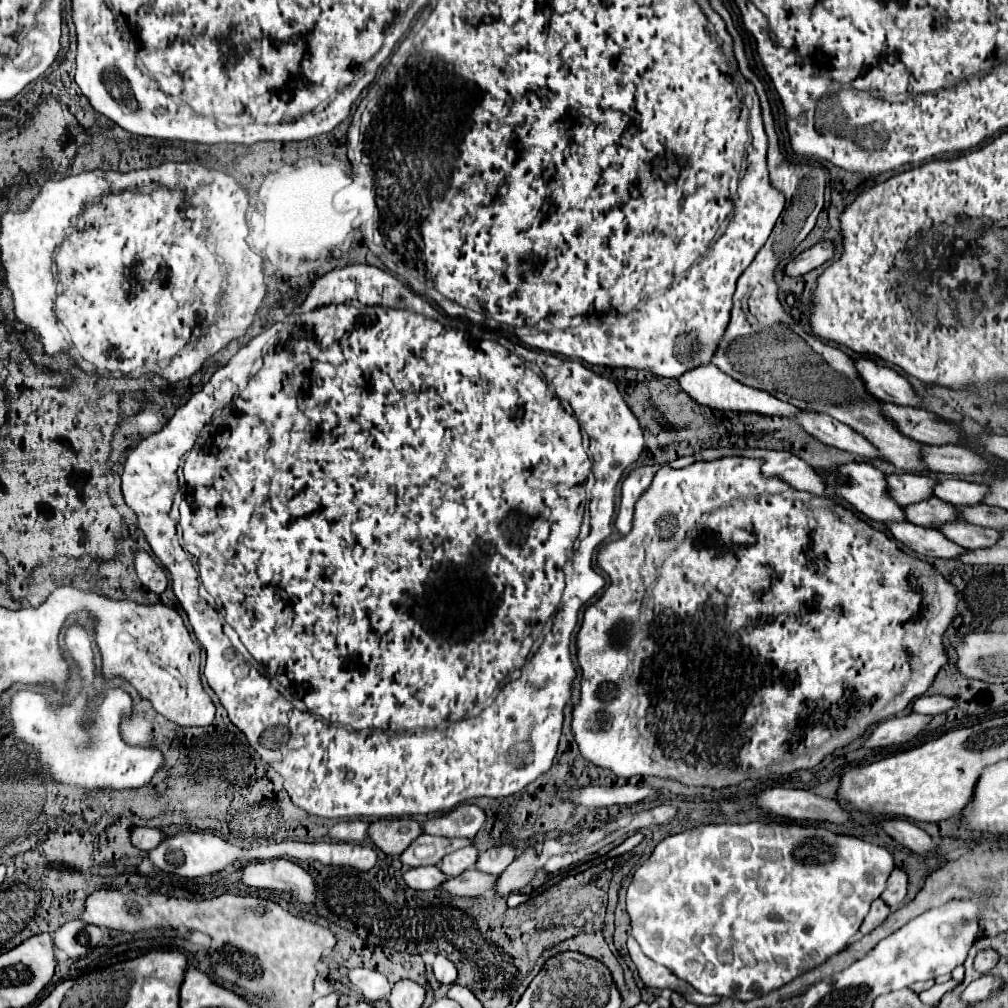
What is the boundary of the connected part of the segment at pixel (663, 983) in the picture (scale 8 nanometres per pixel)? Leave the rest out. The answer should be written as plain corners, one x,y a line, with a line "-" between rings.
628,937
628,953
632,957
632,961
638,967
640,979
648,985
648,987
658,987
658,989
672,989
684,997
688,997
690,993
696,993
696,989
682,981
680,977
676,977
672,971
668,971
664,965
654,963
650,957
646,957
640,949
640,945
636,943
634,937

